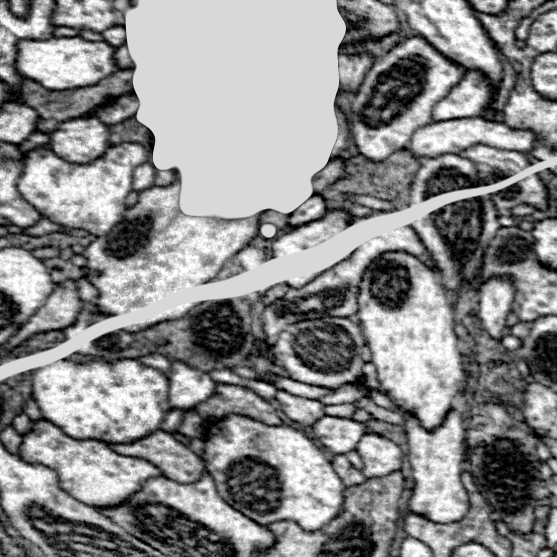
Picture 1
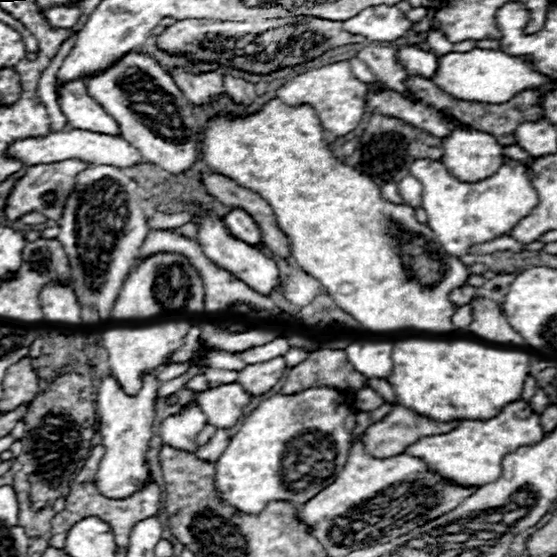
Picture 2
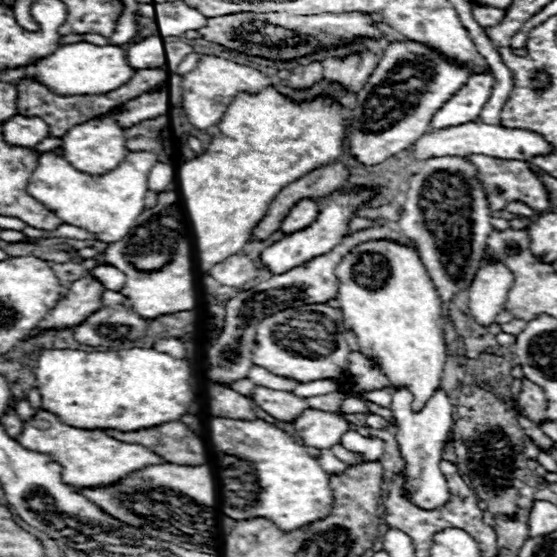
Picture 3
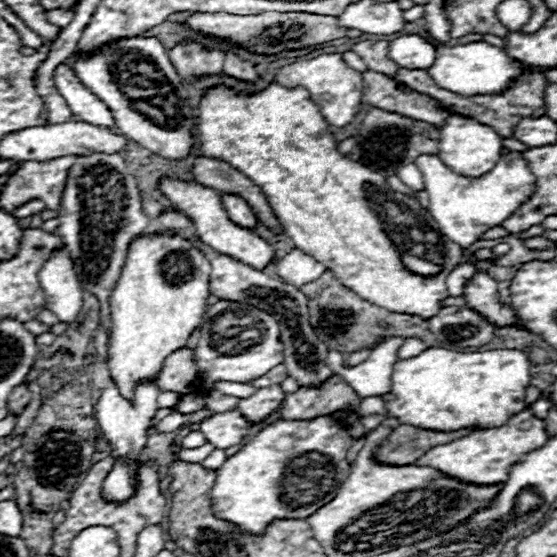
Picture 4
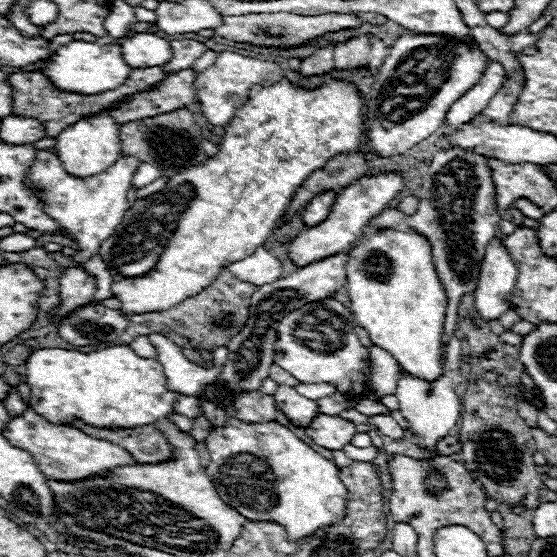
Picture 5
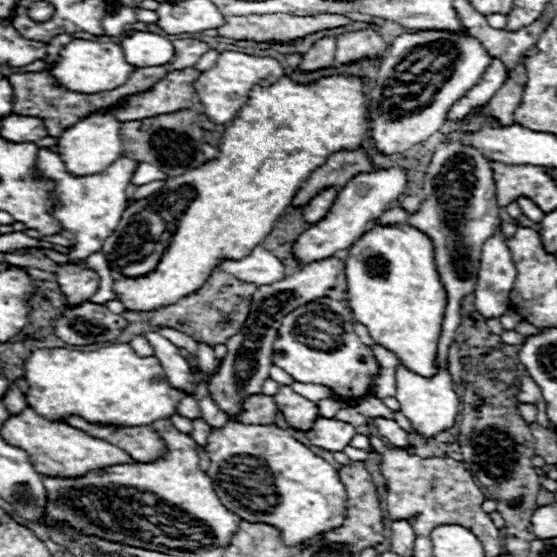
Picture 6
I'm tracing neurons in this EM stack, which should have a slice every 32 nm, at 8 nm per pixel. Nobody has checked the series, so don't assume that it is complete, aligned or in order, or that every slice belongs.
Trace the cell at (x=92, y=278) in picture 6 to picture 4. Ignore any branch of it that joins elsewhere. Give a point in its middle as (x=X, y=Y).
(x=480, y=292)

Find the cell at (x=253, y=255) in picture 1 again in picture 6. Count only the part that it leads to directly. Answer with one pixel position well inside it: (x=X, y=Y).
(x=260, y=267)

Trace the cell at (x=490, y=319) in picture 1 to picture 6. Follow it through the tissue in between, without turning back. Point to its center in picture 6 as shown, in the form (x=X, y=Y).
(x=495, y=280)

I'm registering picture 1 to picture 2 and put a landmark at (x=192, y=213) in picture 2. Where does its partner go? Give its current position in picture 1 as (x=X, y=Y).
(x=361, y=197)

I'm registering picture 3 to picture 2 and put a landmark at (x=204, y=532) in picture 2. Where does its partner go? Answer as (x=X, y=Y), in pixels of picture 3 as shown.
(x=340, y=544)

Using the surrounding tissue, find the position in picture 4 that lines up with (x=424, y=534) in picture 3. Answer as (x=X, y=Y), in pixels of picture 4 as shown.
(x=122, y=533)

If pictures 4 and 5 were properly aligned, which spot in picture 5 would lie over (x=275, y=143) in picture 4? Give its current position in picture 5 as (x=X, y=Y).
(x=281, y=143)

